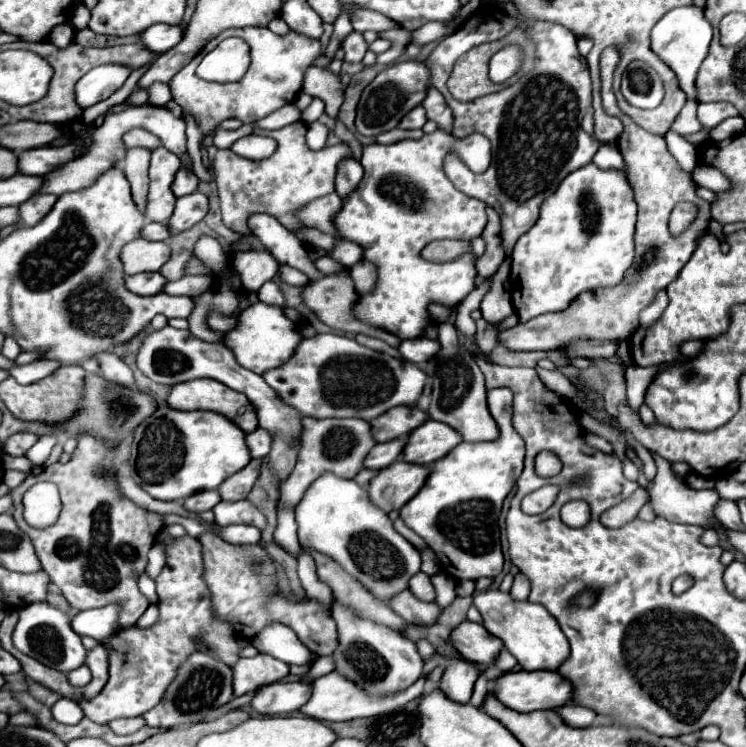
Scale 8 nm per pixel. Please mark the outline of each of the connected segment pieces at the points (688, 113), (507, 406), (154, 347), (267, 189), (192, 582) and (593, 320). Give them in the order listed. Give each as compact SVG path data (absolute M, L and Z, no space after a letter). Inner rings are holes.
M687 99L685 107L679 111L677 119L673 121L673 129L683 136L699 133L703 129L703 125L697 119L697 101Z
M507 387L487 393L489 413L499 427L495 441L461 443L449 455L431 465L431 475L419 495L411 499L399 513L409 529L413 529L435 551L441 568L453 579L497 577L503 569L503 553L499 543L499 513L503 499L513 489L523 471L525 443L511 427L513 391Z
M167 325L161 331L153 331L145 339L145 343L141 345L141 349L137 353L137 367L149 379L153 379L155 383L163 383L163 385L177 385L183 381L207 377L207 379L215 379L235 391L243 391L251 399L251 403L255 403L255 407L259 411L259 427L271 431L271 435L273 435L273 449L271 449L269 457L271 457L271 471L277 479L275 483L281 483L291 475L299 447L291 447L289 443L293 439L299 441L299 435L301 435L299 413L293 407L289 407L287 403L283 403L283 399L279 399L279 395L263 381L263 377L241 367L237 363L235 355L231 353L231 349L227 349L223 343L219 343L219 341L207 343L207 341L191 335L191 331L187 331L187 329L181 331L181 329L173 329Z
M295 121L279 130L263 131L263 135L277 141L277 151L263 161L251 161L235 155L233 151L217 151L213 171L221 199L223 223L229 229L241 235L249 235L251 229L247 225L247 219L253 213L267 213L275 217L285 229L299 231L305 225L299 221L297 211L313 199L335 191L337 165L343 159L351 157L351 149L341 143L321 151L313 151L305 143L305 133L307 125L303 121Z
M185 535L167 545L167 563L155 583L159 595L159 621L147 629L121 628L117 635L103 643L111 663L109 681L95 697L79 701L85 716L94 722L107 724L119 718L141 716L153 709L175 681L177 669L197 651L195 641L201 641L211 655L229 667L233 667L241 659L241 651L251 645L249 639L237 637L229 621L215 617L211 593L203 581L203 553L197 539Z
M605 49L599 67L601 67L601 99L603 109L609 115L615 115L623 123L623 133L617 139L617 147L623 155L629 183L635 191L635 201L639 207L637 213L637 229L635 229L635 261L627 269L623 281L615 287L597 287L583 291L565 311L545 313L527 323L517 323L511 329L499 331L499 343L513 351L551 351L555 347L533 347L533 345L563 345L569 347L571 341L577 339L593 339L593 341L617 341L631 337L639 327L639 313L655 299L655 295L665 289L683 269L683 265L691 259L697 239L707 231L711 221L711 203L697 197L697 183L691 173L683 171L675 157L669 153L663 137L653 135L639 127L631 117L623 115L617 107L615 95L611 91L613 69L619 63L619 51ZM679 201L693 201L699 207L699 215L693 225L679 237L673 239L669 233L669 215Z

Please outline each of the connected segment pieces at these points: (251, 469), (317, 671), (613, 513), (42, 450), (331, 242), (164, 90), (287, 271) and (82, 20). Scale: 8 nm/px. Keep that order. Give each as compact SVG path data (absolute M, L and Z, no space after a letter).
M251 459L245 469L235 473L227 481L223 481L221 487L219 487L221 499L225 499L225 501L241 501L241 499L245 499L249 495L251 487L253 487L253 483L259 477L259 469L261 469L261 459Z
M319 657L315 663L313 663L313 667L309 669L309 673L307 673L307 679L305 681L311 681L311 679L315 679L315 677L321 677L321 675L327 675L327 673L331 673L335 667L335 661L333 661L333 657Z
M639 487L635 491L635 495L631 495L631 499L625 499L623 503L619 503L613 509L605 511L601 515L601 523L605 527L621 527L621 525L629 523L639 513L639 509L643 507L645 501L647 501L647 489Z
M39 435L39 439L37 439L37 443L27 451L27 457L31 459L31 463L33 465L43 465L45 463L45 459L51 455L51 449L55 447L55 443L57 443L59 439L57 439L57 435Z
M303 229L303 231L299 231L299 233L295 233L303 243L311 243L313 247L317 247L317 249L323 249L323 251L327 251L327 253L331 253L333 251L333 247L335 247L335 239L331 237L331 235L325 235L325 233L321 233L319 229Z
M155 85L149 87L149 101L155 105L165 105L171 101L171 91L167 85Z
M280 265L280 279L294 286L304 286L309 281L308 277L298 269L288 265Z
M77 5L75 11L73 11L73 17L71 17L71 25L73 25L77 31L83 29L85 23L87 23L87 15L89 15L89 11L87 11L83 5Z

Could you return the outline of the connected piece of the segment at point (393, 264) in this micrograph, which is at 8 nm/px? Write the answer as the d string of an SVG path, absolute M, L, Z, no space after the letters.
M443 129L423 135L417 141L405 139L391 145L379 145L379 143L367 145L363 149L363 159L365 159L363 181L347 199L343 199L343 209L335 217L339 235L347 241L361 243L361 247L365 249L363 257L377 263L379 269L377 289L373 293L361 295L359 301L355 303L357 317L373 327L383 327L391 333L397 333L403 339L419 337L423 333L423 327L431 323L427 311L427 305L431 301L445 303L447 307L455 307L475 289L473 255L463 255L449 263L431 263L419 255L421 249L435 239L475 239L483 233L487 223L487 213L485 213L487 205L455 189L443 171L443 159L453 145L459 145L459 141L451 139L451 135Z

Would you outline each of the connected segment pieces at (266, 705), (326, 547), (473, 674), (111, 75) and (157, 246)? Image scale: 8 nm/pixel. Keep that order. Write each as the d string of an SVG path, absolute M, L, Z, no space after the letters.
M275 683L261 687L251 701L251 707L263 715L295 713L307 703L313 693L311 683Z
M321 475L297 505L299 543L331 555L339 565L359 579L377 599L387 601L395 591L407 589L407 579L421 567L419 551L393 529L391 519L369 499L369 493L355 481L335 475Z
M447 655L439 687L449 695L449 699L455 699L457 703L467 703L471 699L477 677L479 669L475 667L475 663L463 659L461 655Z
M99 65L85 73L75 85L75 101L81 109L87 109L107 97L111 97L129 77L131 69L123 65Z
M135 239L127 243L121 251L123 267L127 275L145 273L145 271L159 271L161 265L169 259L171 247L165 241L147 241Z

